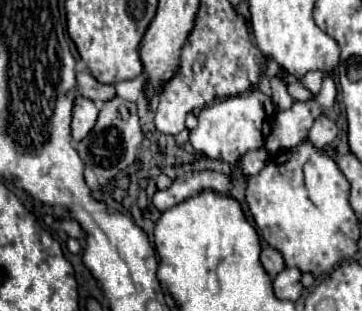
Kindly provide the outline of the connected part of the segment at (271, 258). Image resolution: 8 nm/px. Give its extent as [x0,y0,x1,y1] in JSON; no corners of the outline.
[261,247,285,277]

